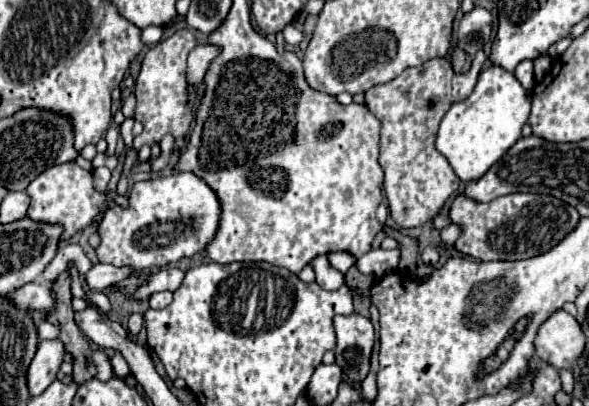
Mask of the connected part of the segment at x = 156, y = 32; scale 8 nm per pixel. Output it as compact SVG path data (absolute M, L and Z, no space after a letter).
M147 27L147 29L143 29L143 33L141 33L141 39L143 39L143 43L157 43L159 39L163 37L163 29L161 27Z

